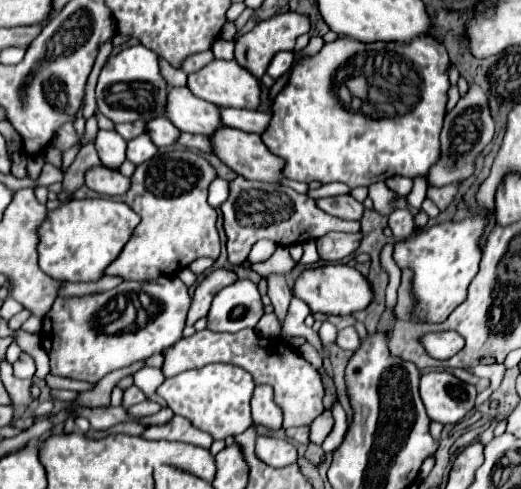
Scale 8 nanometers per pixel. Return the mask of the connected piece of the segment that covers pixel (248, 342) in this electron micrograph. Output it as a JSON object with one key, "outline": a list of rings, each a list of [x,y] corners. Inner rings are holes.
{"outline":[[[246,328],[238,334],[214,334],[210,330],[194,332],[190,338],[178,340],[174,346],[162,352],[164,378],[176,376],[184,370],[202,368],[210,362],[234,364],[248,370],[254,376],[256,384],[268,384],[274,388],[274,402],[282,410],[282,426],[308,426],[318,414],[324,412],[324,388],[320,382],[318,370],[306,362],[296,350],[290,348],[282,338],[262,338],[254,328]]]}

